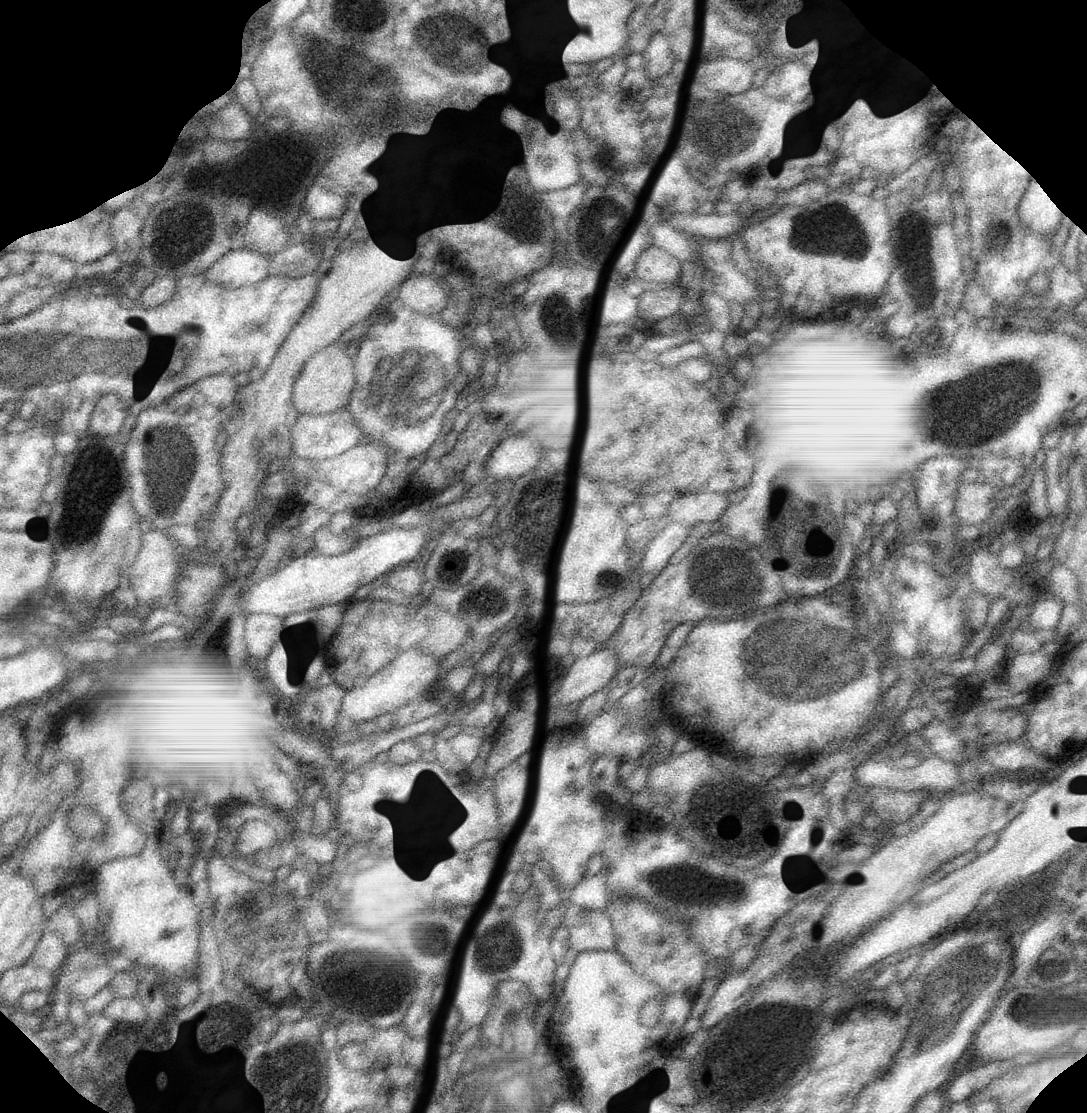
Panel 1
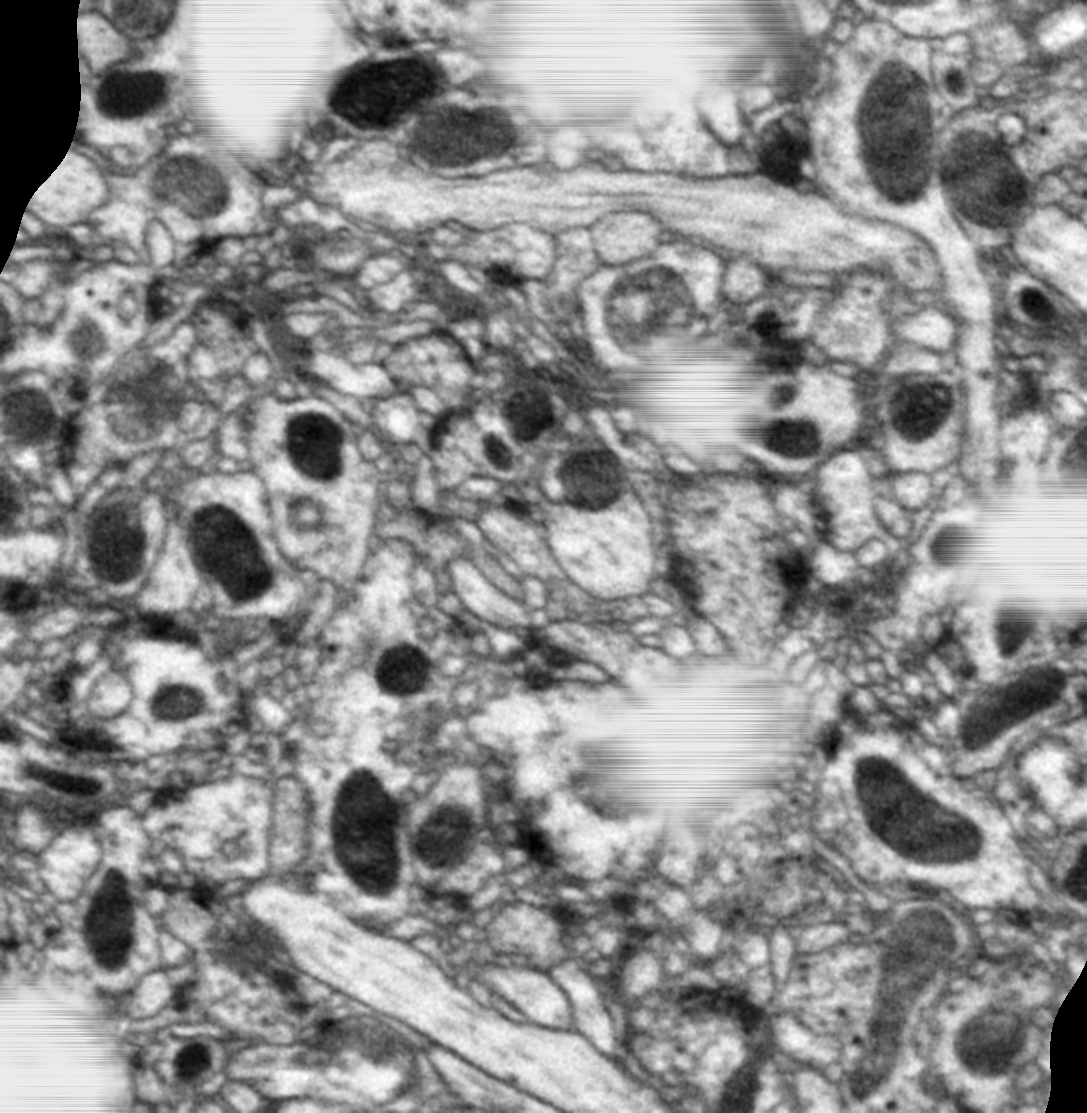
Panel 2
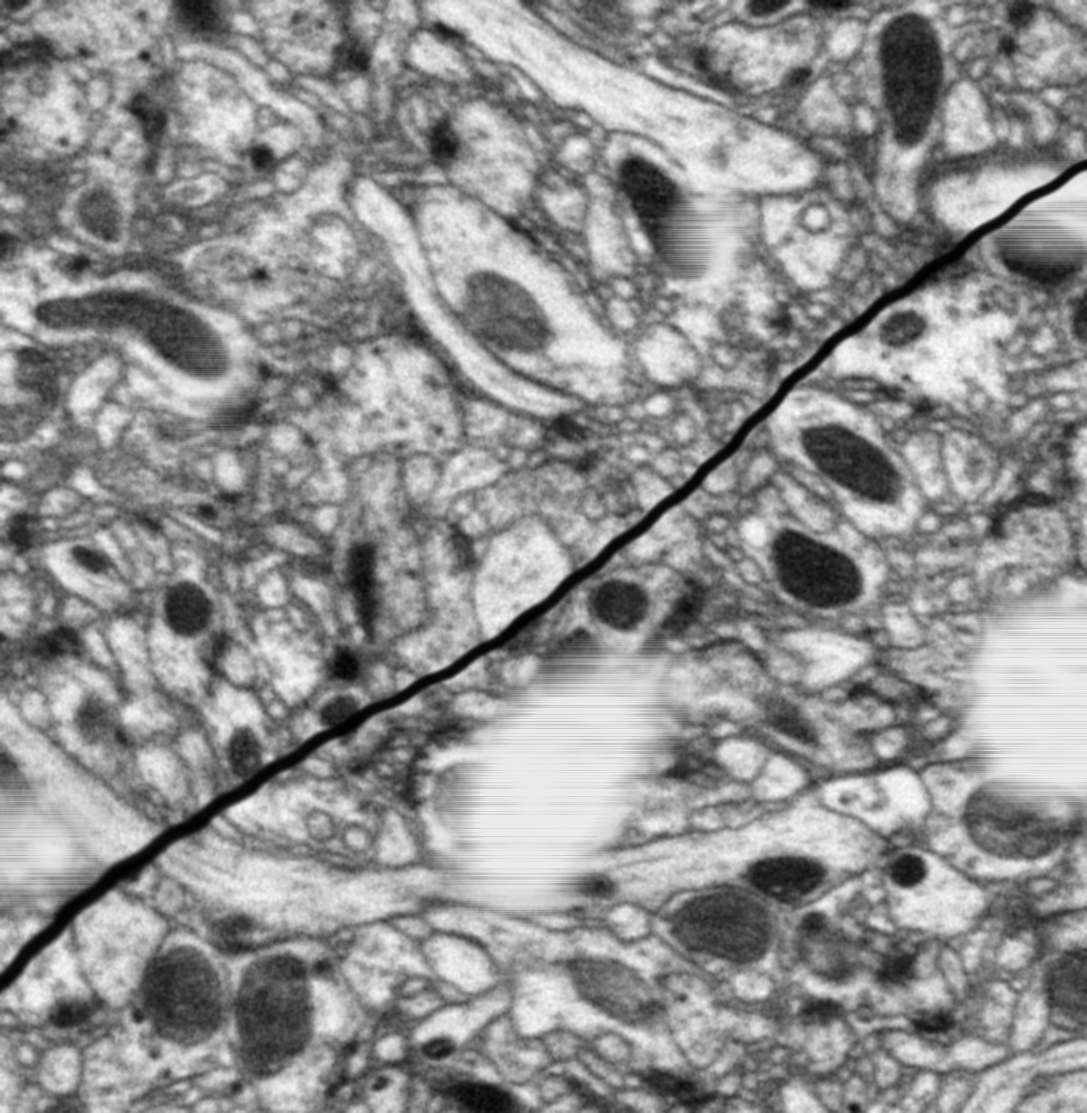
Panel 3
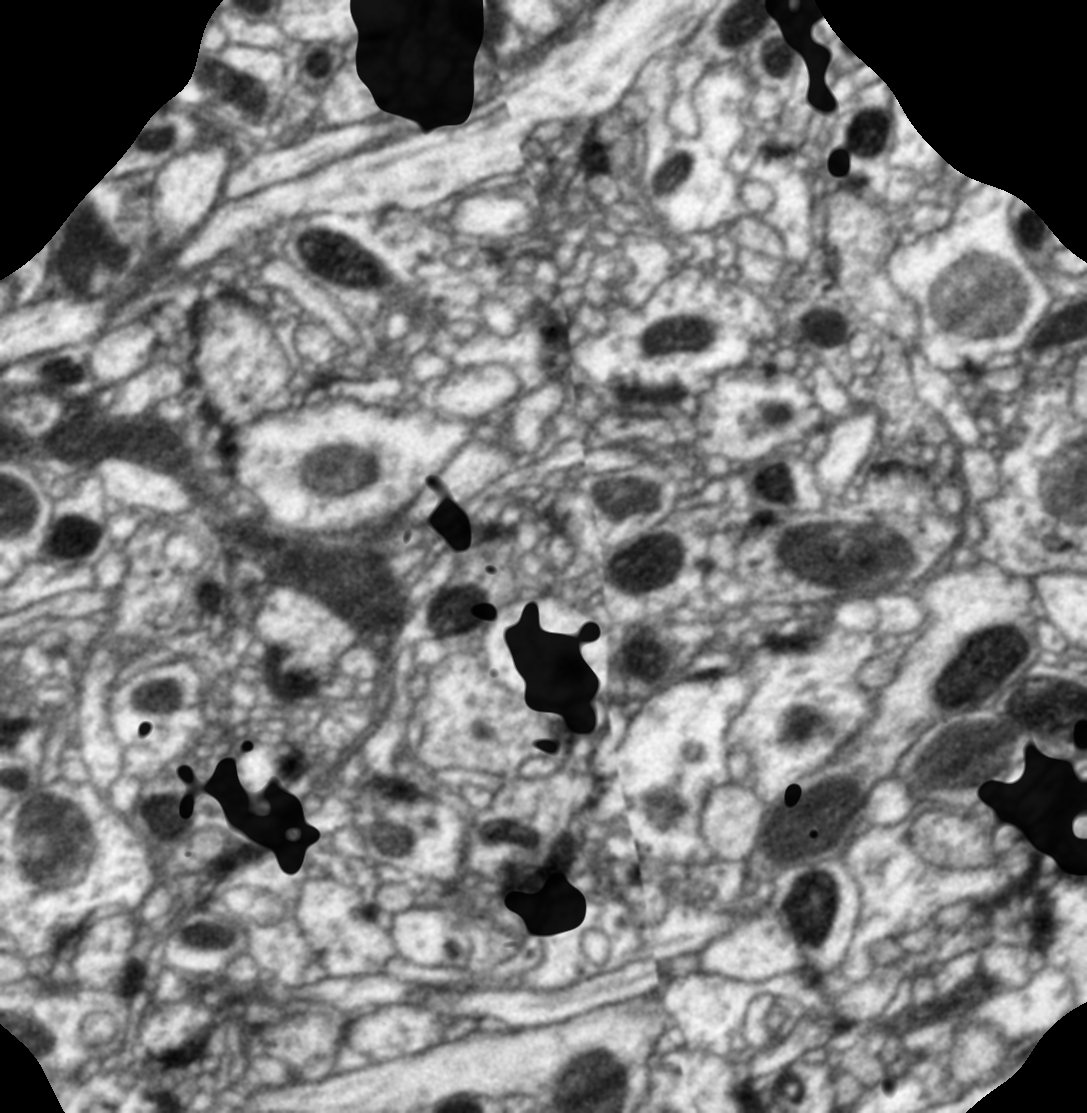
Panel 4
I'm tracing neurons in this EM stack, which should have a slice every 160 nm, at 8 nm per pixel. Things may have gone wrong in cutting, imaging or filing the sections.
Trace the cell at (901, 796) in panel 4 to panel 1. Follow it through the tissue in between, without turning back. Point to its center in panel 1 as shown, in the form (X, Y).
(221, 391)

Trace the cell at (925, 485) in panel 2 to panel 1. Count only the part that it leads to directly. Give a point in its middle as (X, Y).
(657, 266)

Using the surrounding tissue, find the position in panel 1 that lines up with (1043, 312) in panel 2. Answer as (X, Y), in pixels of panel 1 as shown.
(588, 92)

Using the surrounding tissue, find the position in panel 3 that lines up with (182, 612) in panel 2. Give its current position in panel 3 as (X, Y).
(906, 420)

